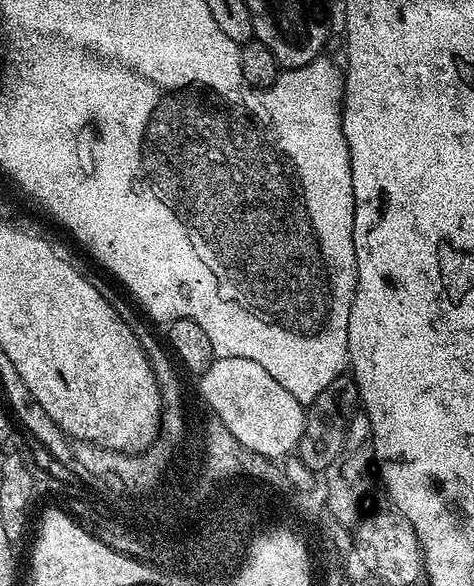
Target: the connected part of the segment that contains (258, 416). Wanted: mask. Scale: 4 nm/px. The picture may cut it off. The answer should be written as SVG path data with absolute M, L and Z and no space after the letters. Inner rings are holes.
M219 357L214 359L205 374L200 377L202 383L202 397L207 401L209 412L219 416L228 431L236 439L248 447L249 451L256 451L259 455L264 455L271 459L281 459L297 450L300 443L300 435L304 435L304 423L306 422L306 409L260 363L252 363L252 359L236 359L235 357Z

